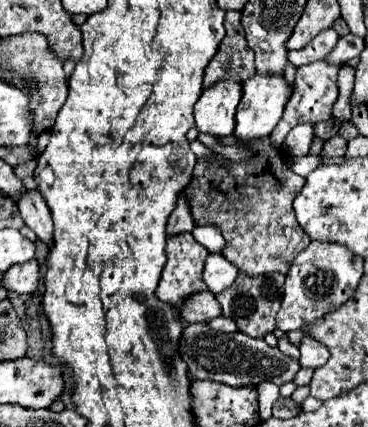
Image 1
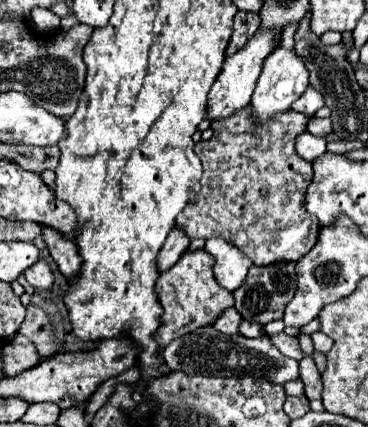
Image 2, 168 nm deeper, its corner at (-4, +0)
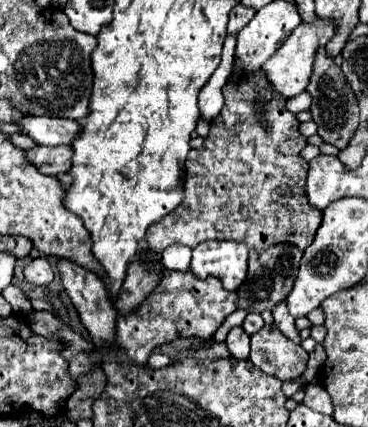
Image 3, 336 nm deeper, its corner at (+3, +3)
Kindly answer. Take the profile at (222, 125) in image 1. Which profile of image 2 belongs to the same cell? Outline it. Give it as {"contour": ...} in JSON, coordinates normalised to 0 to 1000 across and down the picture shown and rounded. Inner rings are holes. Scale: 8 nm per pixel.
{"contour":[[[701,70],[668,103],[663,112],[652,112],[641,126],[620,131],[609,145],[609,159],[598,169],[598,178],[587,183],[571,220],[565,220],[565,281],[598,281],[625,272],[630,262],[663,253],[679,244],[685,215],[696,206],[696,187],[712,169],[712,150],[717,141],[750,117],[750,108],[761,108],[766,84],[750,70]]]}

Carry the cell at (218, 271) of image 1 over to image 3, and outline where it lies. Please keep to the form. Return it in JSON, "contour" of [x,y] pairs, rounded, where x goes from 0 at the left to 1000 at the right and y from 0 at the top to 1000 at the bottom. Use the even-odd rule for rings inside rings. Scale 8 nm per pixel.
{"contour":[[[552,564],[524,583],[519,635],[541,653],[579,644],[611,677],[639,681],[671,644],[671,588],[644,564]]]}

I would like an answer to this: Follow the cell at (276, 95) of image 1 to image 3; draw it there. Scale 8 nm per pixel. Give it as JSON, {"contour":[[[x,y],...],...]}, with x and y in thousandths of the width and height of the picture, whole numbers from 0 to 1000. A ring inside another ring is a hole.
{"contour":[[[856,44],[856,54],[845,54],[845,59],[818,54],[813,63],[802,63],[796,77],[747,119],[747,129],[736,138],[726,138],[720,152],[709,157],[709,171],[726,190],[726,204],[742,208],[747,218],[769,222],[774,232],[813,222],[840,190],[840,176],[845,176],[845,162],[851,162],[851,129],[856,129],[861,110],[883,105],[899,87],[905,87],[905,59],[883,54],[872,44]]]}

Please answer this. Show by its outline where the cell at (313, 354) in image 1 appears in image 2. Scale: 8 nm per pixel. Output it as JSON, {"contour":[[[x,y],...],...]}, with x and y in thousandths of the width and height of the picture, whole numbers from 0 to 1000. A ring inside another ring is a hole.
{"contour":[[[853,778],[848,796],[853,796],[853,820],[864,820],[875,829],[891,829],[891,820],[902,815],[902,792],[880,787],[875,778]]]}

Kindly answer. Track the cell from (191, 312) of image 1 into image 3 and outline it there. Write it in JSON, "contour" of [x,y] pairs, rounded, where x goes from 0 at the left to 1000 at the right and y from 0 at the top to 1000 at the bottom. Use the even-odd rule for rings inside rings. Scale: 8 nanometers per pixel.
{"contour":[[[633,766],[611,794],[622,822],[639,841],[671,841],[677,836],[677,785],[655,766]]]}

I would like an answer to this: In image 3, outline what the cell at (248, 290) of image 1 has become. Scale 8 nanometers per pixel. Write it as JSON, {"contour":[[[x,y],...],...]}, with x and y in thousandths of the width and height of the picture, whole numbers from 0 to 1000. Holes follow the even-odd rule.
{"contour":[[[742,574],[742,583],[726,583],[720,593],[677,588],[677,635],[666,663],[644,677],[644,719],[688,733],[742,728],[764,705],[780,700],[780,686],[791,686],[807,653],[807,621],[818,597],[823,588],[802,574]]]}

